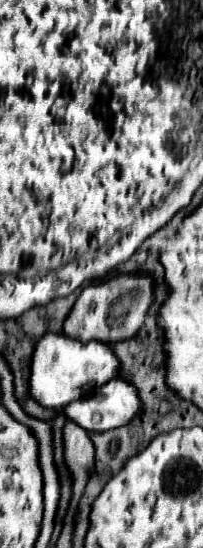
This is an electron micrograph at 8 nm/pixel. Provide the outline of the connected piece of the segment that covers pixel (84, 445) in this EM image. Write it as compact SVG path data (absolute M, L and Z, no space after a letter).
M73 422L63 426L63 458L73 476L73 494L69 504L77 504L87 484L87 474L93 470L93 444L83 428Z

